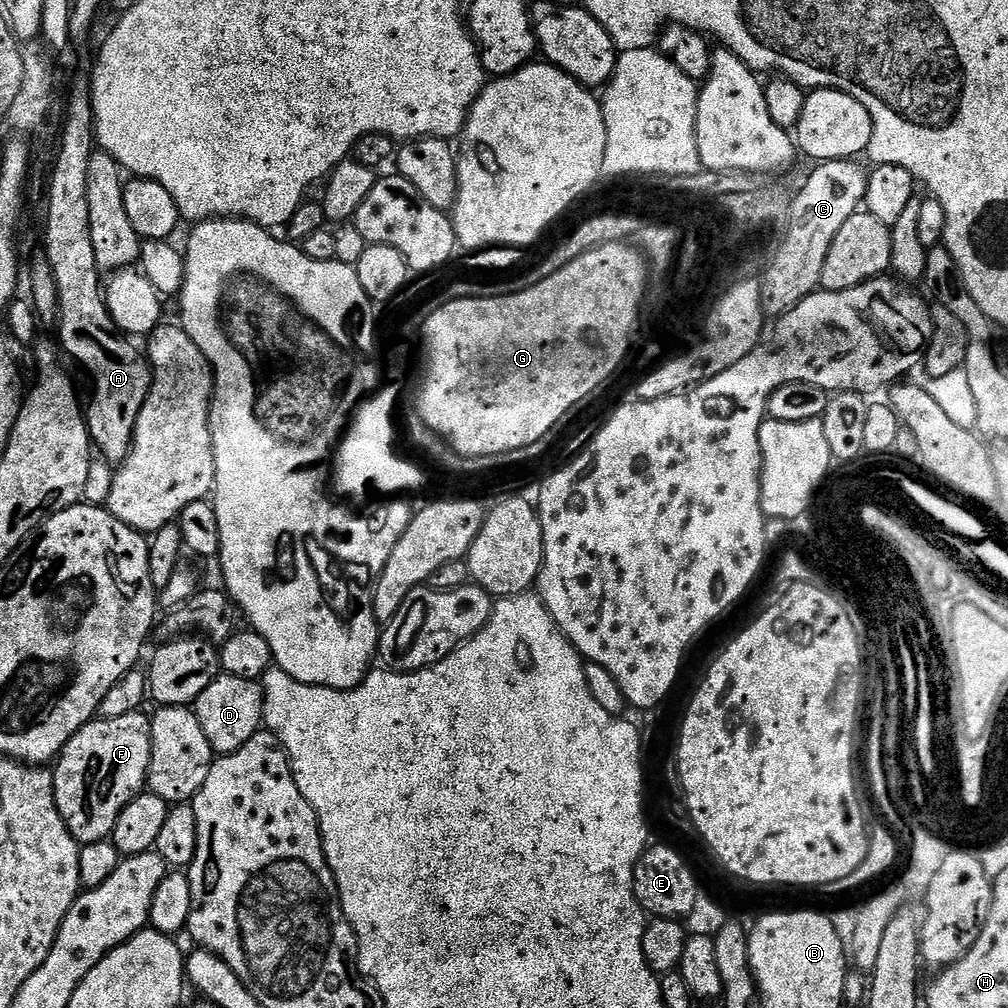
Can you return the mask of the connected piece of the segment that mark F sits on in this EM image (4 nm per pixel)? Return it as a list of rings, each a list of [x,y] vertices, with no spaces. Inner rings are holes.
[[[139,711],[109,720],[93,718],[60,751],[52,772],[56,809],[77,844],[107,841],[118,814],[145,791],[152,757],[152,722],[144,715]]]

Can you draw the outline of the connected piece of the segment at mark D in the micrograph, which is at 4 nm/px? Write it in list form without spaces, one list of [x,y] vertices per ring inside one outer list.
[[[227,674],[217,675],[210,686],[198,694],[194,711],[213,753],[220,756],[230,754],[246,746],[246,742],[250,742],[250,738],[261,731],[264,722],[264,690],[261,681],[234,678]]]

